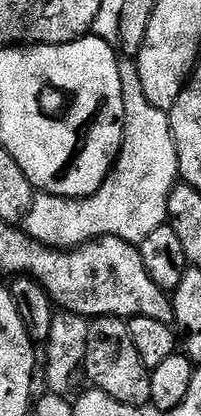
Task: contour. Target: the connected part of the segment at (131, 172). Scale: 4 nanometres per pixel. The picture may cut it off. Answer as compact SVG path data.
M136 61L121 62L125 135L121 155L99 192L86 198L60 198L38 193L33 199L23 229L35 240L59 250L72 250L97 238L122 238L140 244L169 221L169 197L178 185L177 153L166 111L155 108L143 92Z

